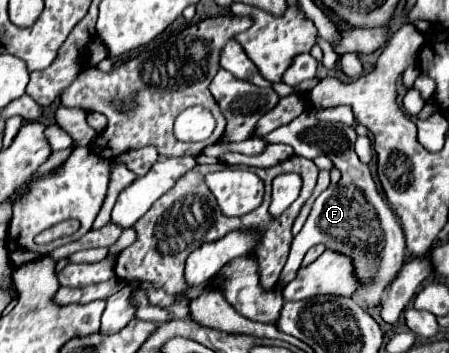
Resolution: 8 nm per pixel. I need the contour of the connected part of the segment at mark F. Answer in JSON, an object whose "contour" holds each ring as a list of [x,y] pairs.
{"contour":[[[314,109],[308,113],[296,117],[292,123],[278,127],[276,131],[268,133],[264,139],[270,143],[286,143],[294,147],[294,153],[300,157],[308,157],[310,149],[324,149],[324,153],[332,159],[334,167],[340,169],[342,179],[338,185],[330,185],[316,201],[314,207],[300,231],[300,235],[294,237],[292,249],[288,255],[288,261],[282,271],[282,283],[290,283],[300,265],[302,265],[302,239],[312,239],[314,245],[322,243],[328,249],[340,251],[344,255],[350,255],[356,261],[356,275],[362,279],[364,287],[352,297],[356,303],[360,303],[364,309],[372,309],[382,301],[384,289],[392,283],[396,273],[402,267],[404,251],[406,251],[406,241],[402,227],[398,219],[394,217],[388,201],[380,195],[370,169],[360,163],[356,151],[354,151],[354,141],[356,141],[356,131],[348,125],[342,123],[328,123],[328,121],[316,121]]]}

